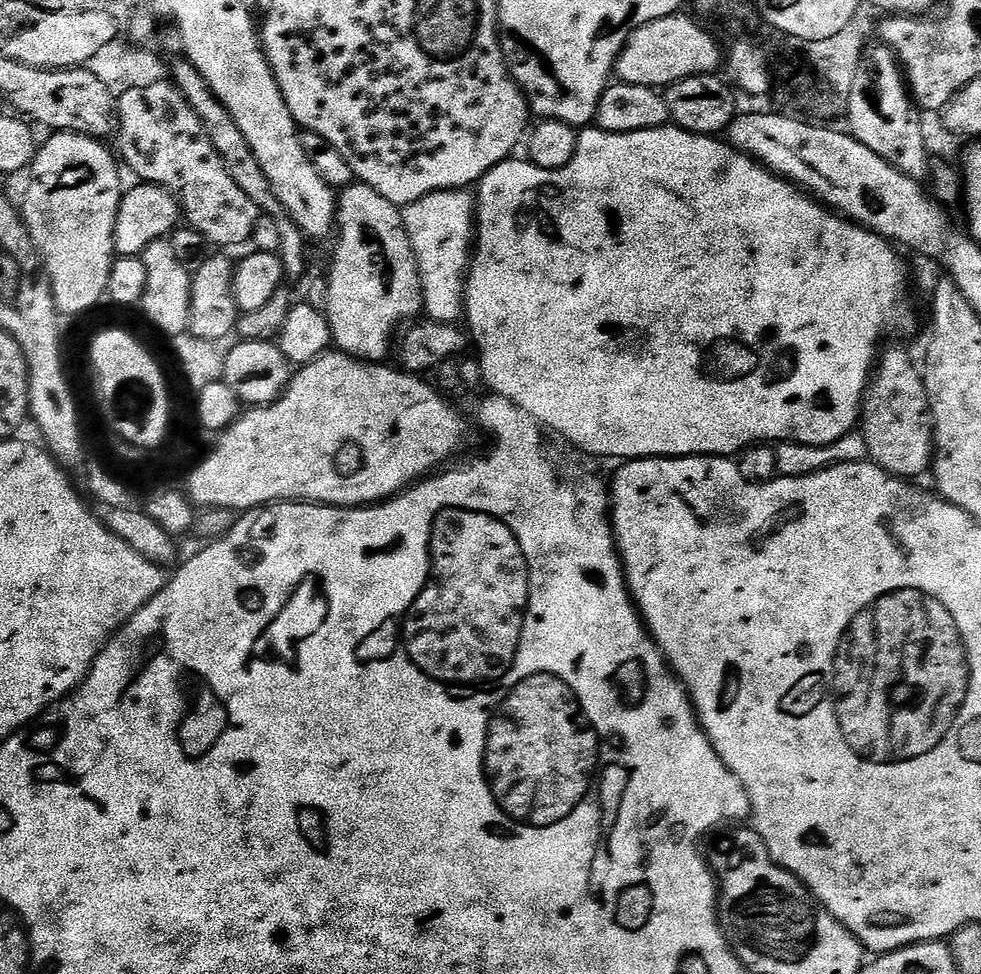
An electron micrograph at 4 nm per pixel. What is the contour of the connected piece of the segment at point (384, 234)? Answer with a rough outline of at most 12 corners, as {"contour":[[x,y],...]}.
{"contour":[[339,193],[335,347],[387,361],[426,308],[401,209]]}

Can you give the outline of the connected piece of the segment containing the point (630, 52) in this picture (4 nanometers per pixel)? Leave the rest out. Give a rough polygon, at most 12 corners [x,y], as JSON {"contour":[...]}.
{"contour":[[685,14],[633,32],[625,84],[667,90],[722,68],[722,48]]}

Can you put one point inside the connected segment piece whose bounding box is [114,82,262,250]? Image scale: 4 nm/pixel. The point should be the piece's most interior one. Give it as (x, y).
(163, 141)

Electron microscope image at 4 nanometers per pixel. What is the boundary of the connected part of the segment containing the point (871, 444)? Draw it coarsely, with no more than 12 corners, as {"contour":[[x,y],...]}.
{"contour":[[908,352],[883,353],[862,405],[871,459],[916,478],[936,454]]}

